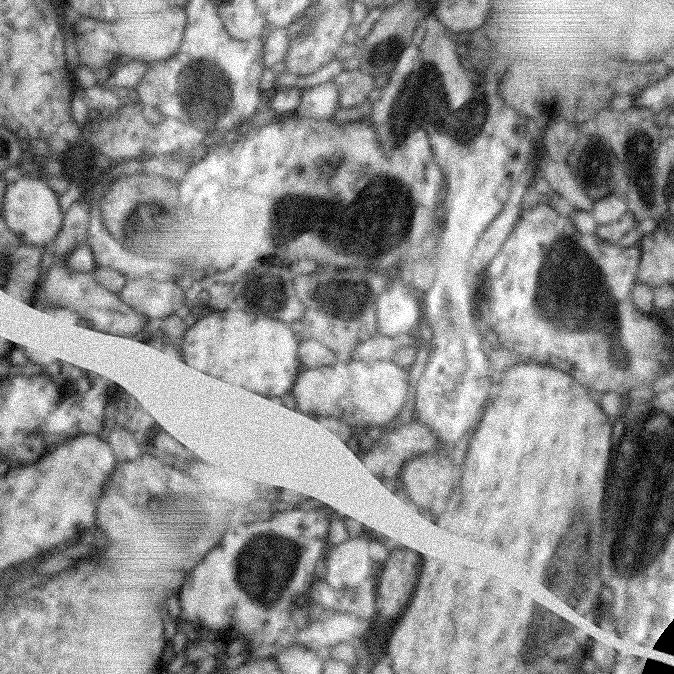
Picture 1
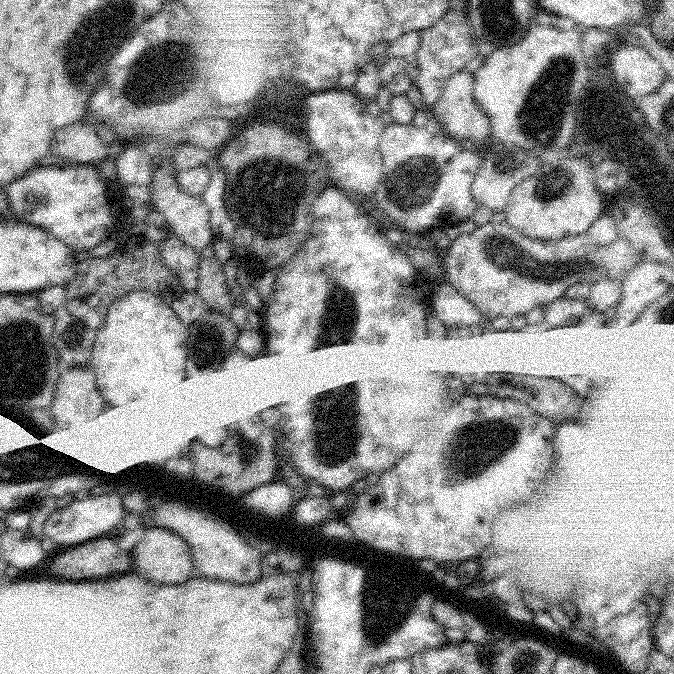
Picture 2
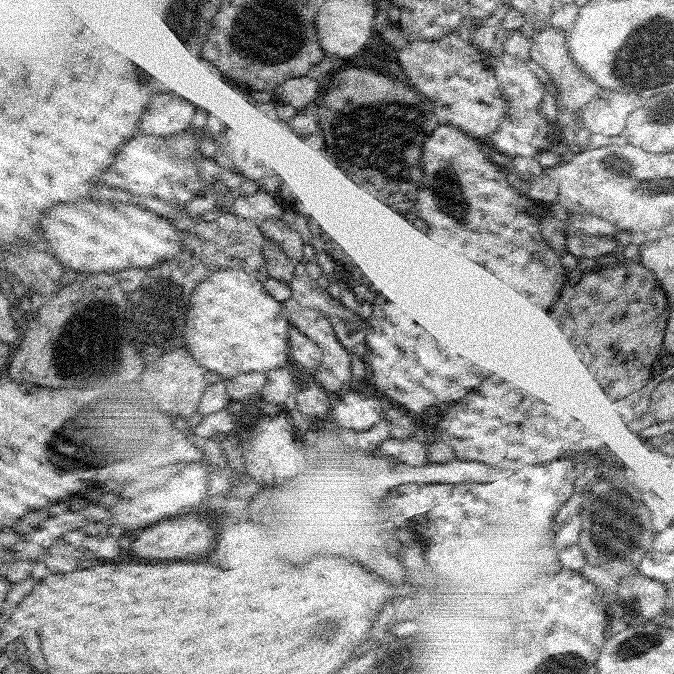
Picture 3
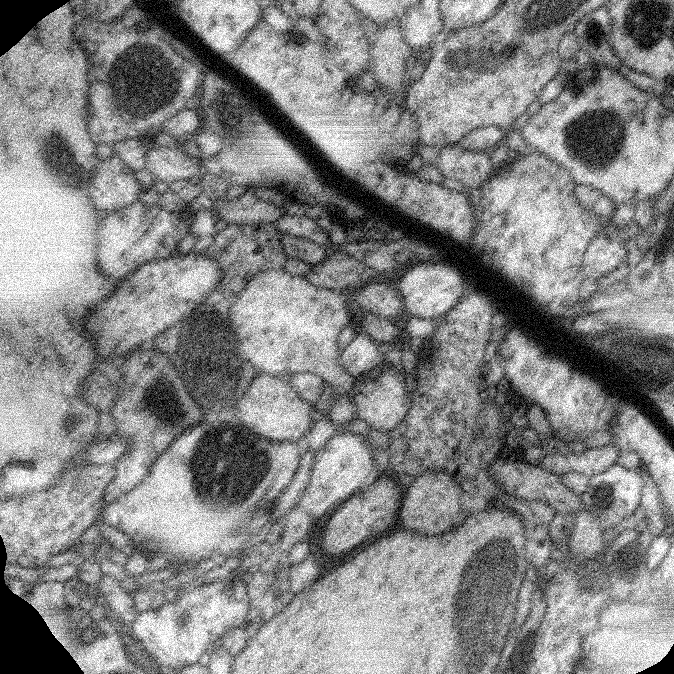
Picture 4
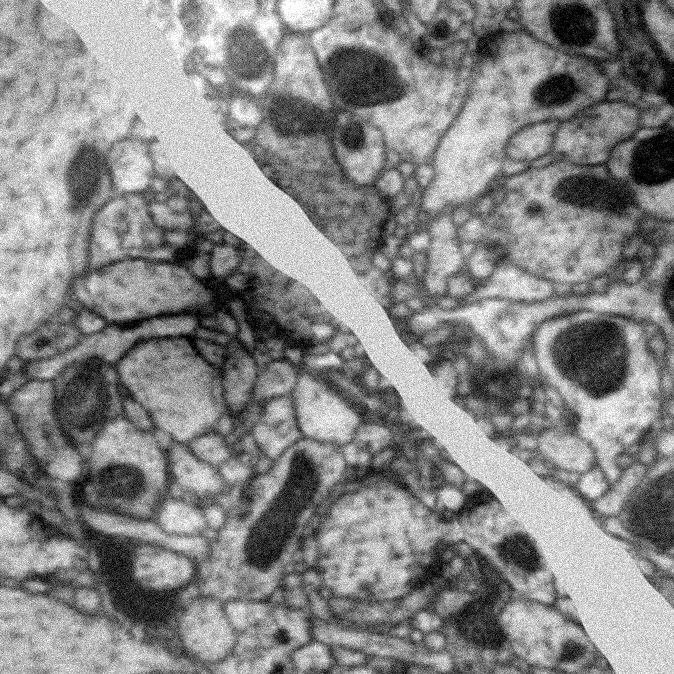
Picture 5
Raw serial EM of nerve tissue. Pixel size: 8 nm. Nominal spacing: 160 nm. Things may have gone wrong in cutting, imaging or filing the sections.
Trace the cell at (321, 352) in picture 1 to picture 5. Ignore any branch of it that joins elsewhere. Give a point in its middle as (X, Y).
(212, 449)

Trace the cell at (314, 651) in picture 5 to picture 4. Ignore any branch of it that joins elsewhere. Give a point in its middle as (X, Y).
(592, 463)

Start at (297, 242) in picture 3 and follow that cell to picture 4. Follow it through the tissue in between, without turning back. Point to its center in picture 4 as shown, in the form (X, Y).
(247, 208)

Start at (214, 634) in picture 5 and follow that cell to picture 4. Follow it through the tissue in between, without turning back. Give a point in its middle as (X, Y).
(433, 502)

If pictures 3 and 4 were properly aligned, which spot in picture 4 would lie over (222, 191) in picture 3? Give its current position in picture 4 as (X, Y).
(190, 211)

